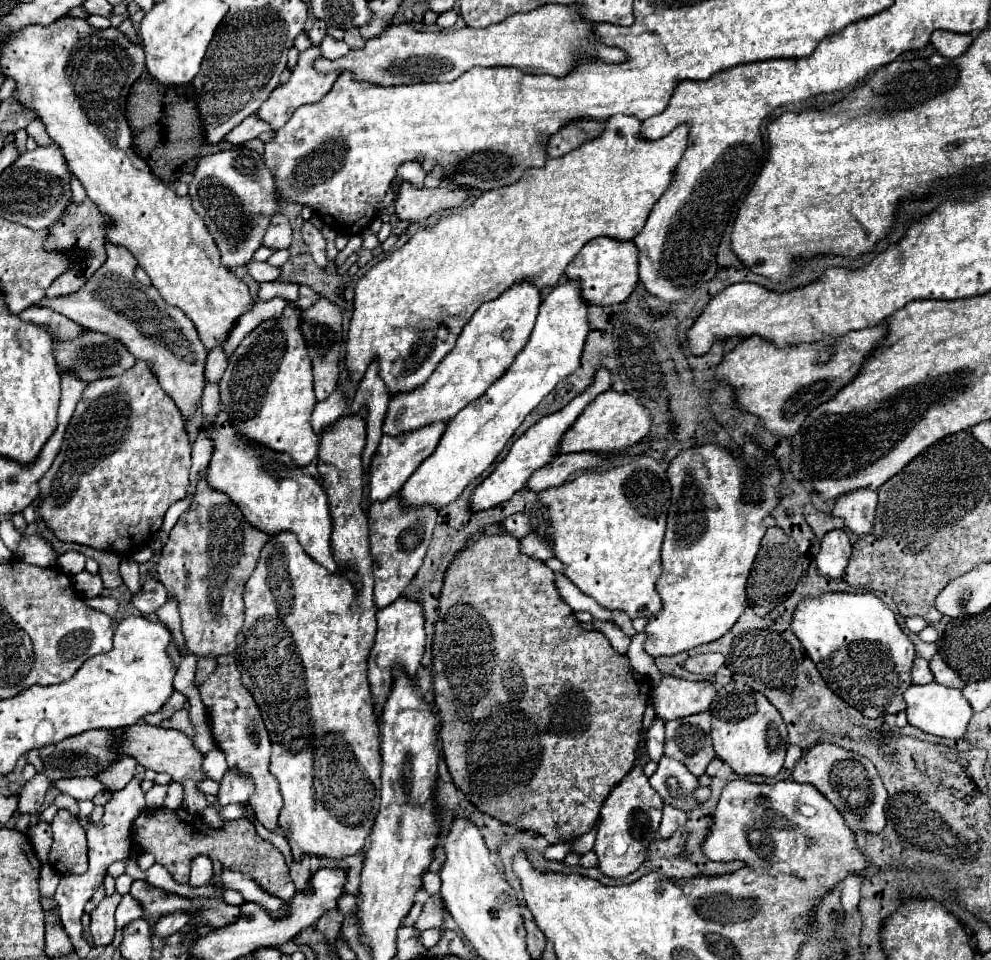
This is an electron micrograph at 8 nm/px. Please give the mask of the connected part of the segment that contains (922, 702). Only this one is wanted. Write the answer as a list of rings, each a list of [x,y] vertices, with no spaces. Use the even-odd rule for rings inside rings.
[[[931,681],[929,685],[909,685],[909,689],[903,693],[903,697],[907,703],[907,707],[905,707],[907,721],[911,725],[919,727],[925,733],[931,733],[937,737],[947,737],[947,739],[959,739],[965,735],[965,729],[967,729],[967,723],[969,723],[973,711],[959,689],[951,689],[951,687]]]

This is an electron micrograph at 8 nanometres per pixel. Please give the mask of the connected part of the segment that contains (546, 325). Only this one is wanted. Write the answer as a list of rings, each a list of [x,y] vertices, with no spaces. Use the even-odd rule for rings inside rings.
[[[567,279],[565,283],[553,287],[539,307],[537,323],[527,345],[519,351],[503,377],[447,425],[437,449],[399,489],[401,511],[423,507],[433,507],[437,511],[443,509],[497,459],[521,421],[543,401],[547,393],[555,389],[561,379],[579,367],[579,357],[589,333],[587,313],[589,303],[581,299],[579,281]]]

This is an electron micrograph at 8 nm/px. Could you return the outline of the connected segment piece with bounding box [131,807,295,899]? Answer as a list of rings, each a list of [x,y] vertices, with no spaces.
[[[155,809],[143,811],[133,827],[131,827],[131,845],[139,853],[151,853],[159,865],[163,865],[177,883],[189,883],[189,865],[197,855],[207,855],[209,859],[221,861],[223,869],[233,869],[239,873],[249,873],[261,889],[273,893],[273,897],[291,899],[295,893],[295,885],[289,877],[287,863],[277,847],[269,841],[261,839],[253,827],[253,823],[245,819],[227,821],[221,829],[213,829],[203,823],[201,817],[191,815],[185,809]]]

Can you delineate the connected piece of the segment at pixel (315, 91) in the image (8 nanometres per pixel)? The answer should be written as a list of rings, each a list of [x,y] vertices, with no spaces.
[[[311,47],[311,49],[303,51],[303,53],[299,55],[297,67],[291,71],[289,81],[287,81],[285,85],[281,85],[279,89],[275,89],[275,91],[271,93],[271,97],[269,97],[269,99],[261,105],[261,109],[257,111],[257,115],[259,115],[263,121],[267,121],[273,131],[281,129],[281,127],[291,119],[291,115],[293,115],[293,111],[295,111],[297,107],[307,105],[307,103],[315,103],[315,101],[323,99],[323,97],[329,93],[329,89],[333,87],[335,79],[339,77],[337,71],[333,71],[333,73],[317,73],[317,69],[313,69],[313,61],[317,61],[317,57],[321,57],[319,47]]]

